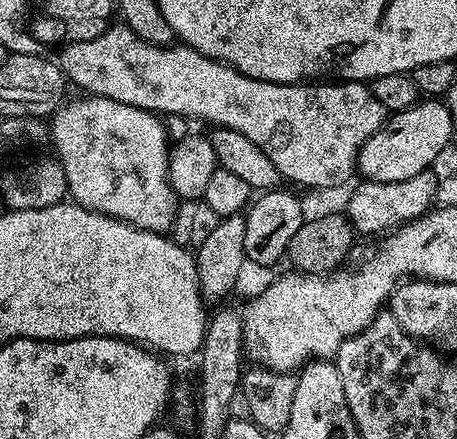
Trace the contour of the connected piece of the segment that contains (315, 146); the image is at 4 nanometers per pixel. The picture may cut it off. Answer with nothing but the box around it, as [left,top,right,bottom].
[56,25,388,187]

